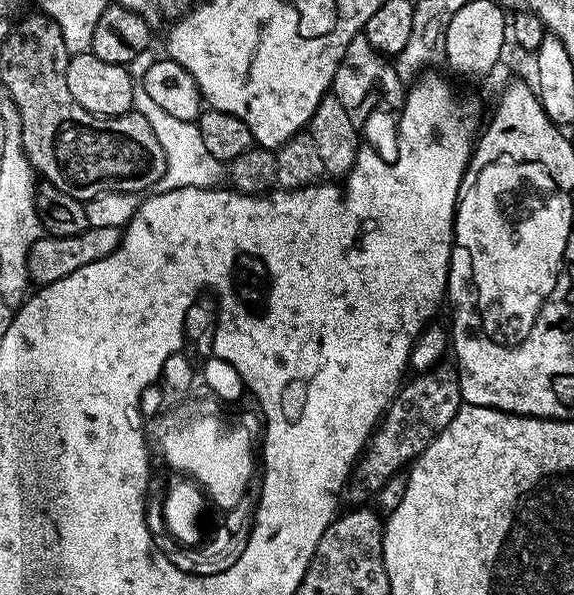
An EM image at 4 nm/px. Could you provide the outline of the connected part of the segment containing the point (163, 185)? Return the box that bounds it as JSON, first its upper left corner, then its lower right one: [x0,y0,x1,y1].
[133,89,225,191]

